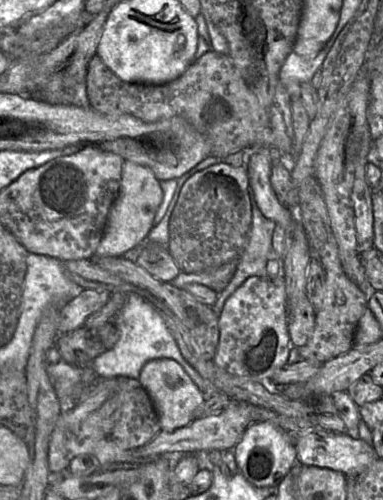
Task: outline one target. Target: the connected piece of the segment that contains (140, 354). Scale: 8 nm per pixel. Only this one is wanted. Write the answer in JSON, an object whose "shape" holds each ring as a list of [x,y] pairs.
{"shape":[[[128,294],[127,300],[121,311],[113,319],[119,333],[119,339],[111,348],[102,352],[92,362],[91,366],[100,378],[115,378],[118,376],[139,379],[143,366],[150,360],[168,358],[178,362],[189,375],[196,386],[204,393],[205,400],[217,393],[214,384],[207,382],[200,373],[182,356],[178,344],[164,320],[154,307],[149,307],[148,302],[140,294]]]}

